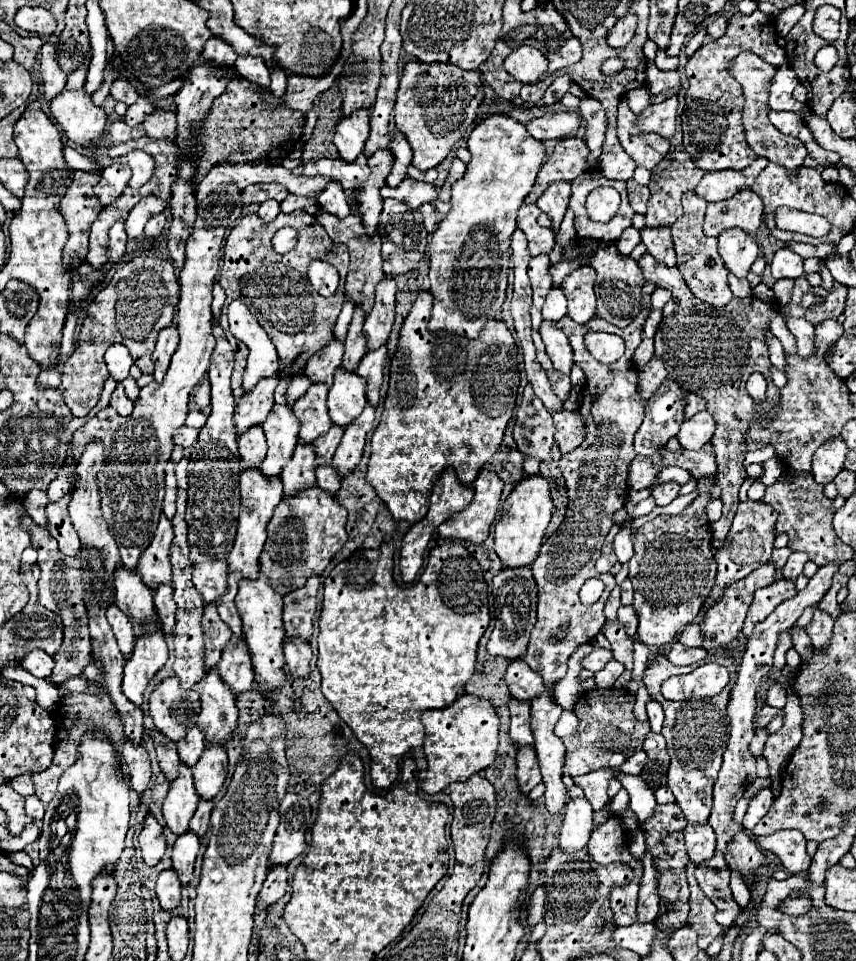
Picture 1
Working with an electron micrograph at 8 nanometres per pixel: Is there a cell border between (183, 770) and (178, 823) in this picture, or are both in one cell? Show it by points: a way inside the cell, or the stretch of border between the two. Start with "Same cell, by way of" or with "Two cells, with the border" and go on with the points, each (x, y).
Same cell, by way of (187, 780), (177, 795), (173, 819)

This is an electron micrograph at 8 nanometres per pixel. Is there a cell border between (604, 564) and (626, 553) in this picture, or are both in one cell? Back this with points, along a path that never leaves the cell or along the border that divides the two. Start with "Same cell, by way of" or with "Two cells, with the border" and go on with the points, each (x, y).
Two cells, with the border (618, 561), (616, 554), (613, 550), (613, 542), (616, 538), (616, 535), (620, 532), (621, 526)

